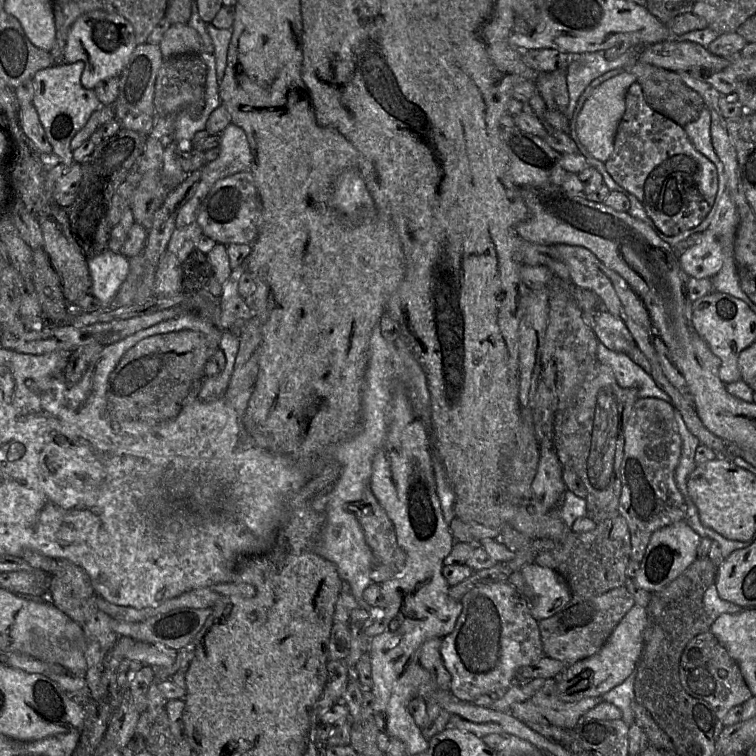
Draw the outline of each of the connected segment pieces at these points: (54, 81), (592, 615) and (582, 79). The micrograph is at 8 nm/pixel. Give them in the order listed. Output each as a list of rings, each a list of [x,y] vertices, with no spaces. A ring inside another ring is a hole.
[[[83,61],[53,64],[36,72],[32,79],[34,86],[32,104],[53,149],[54,160],[51,162],[60,162],[66,166],[75,163],[70,148],[72,138],[101,106],[94,89],[86,89],[81,84],[83,69]]]
[[[623,585],[594,596],[572,595],[562,610],[538,622],[544,655],[566,665],[592,656],[634,604],[633,596]]]
[[[630,49],[613,61],[606,60],[603,52],[585,52],[571,55],[566,67],[569,103],[562,114],[570,120],[580,96],[590,83],[612,70],[630,70],[633,52],[639,52],[640,49]]]

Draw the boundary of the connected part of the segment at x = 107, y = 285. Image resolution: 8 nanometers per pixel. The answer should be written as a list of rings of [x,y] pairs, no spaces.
[[[107,249],[87,259],[87,264],[92,279],[91,294],[103,307],[109,307],[129,274],[130,259]]]

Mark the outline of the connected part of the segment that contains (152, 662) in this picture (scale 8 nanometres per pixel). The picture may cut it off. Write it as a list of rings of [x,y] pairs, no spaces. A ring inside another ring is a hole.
[[[119,636],[112,650],[121,651],[124,658],[139,661],[155,669],[171,667],[179,653],[178,650],[164,645],[136,641],[127,636]]]

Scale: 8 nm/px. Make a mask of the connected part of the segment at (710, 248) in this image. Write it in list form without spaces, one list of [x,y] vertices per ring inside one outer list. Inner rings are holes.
[[[706,230],[695,245],[678,255],[678,262],[689,277],[711,278],[723,264],[720,241],[711,231]]]

